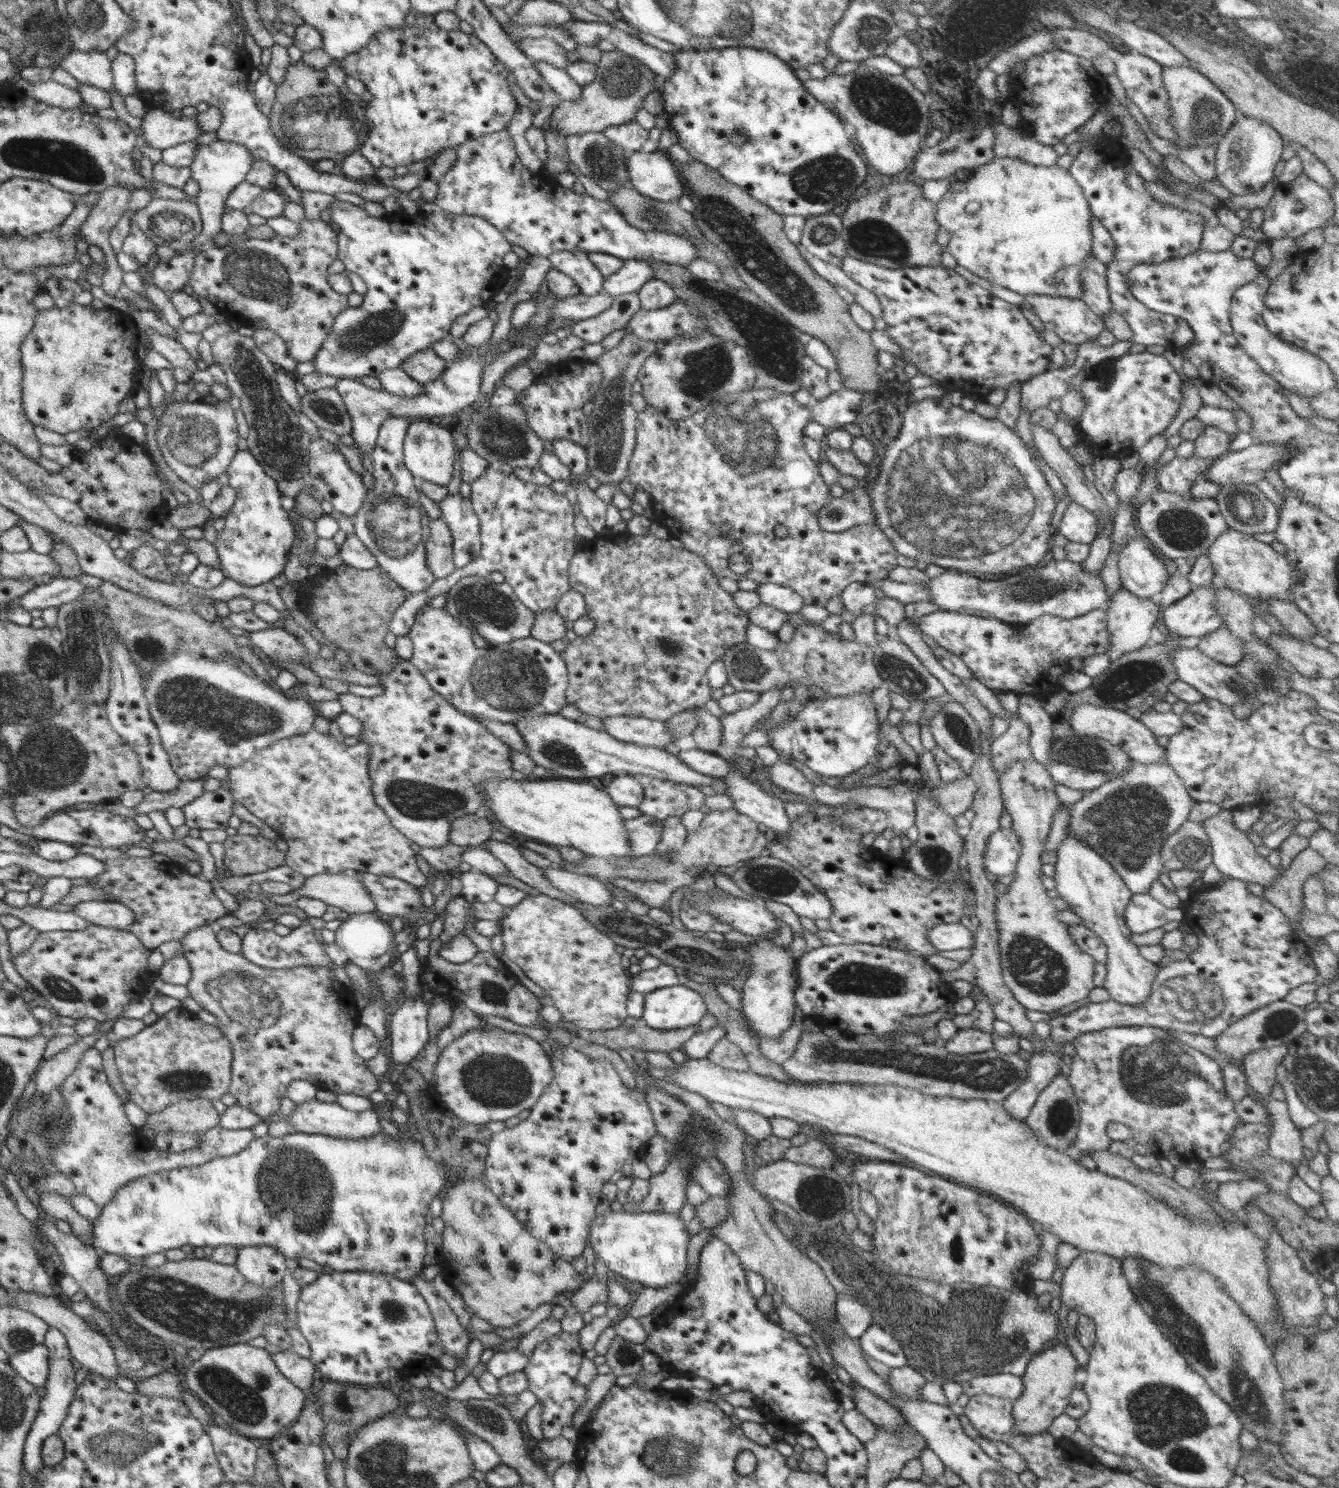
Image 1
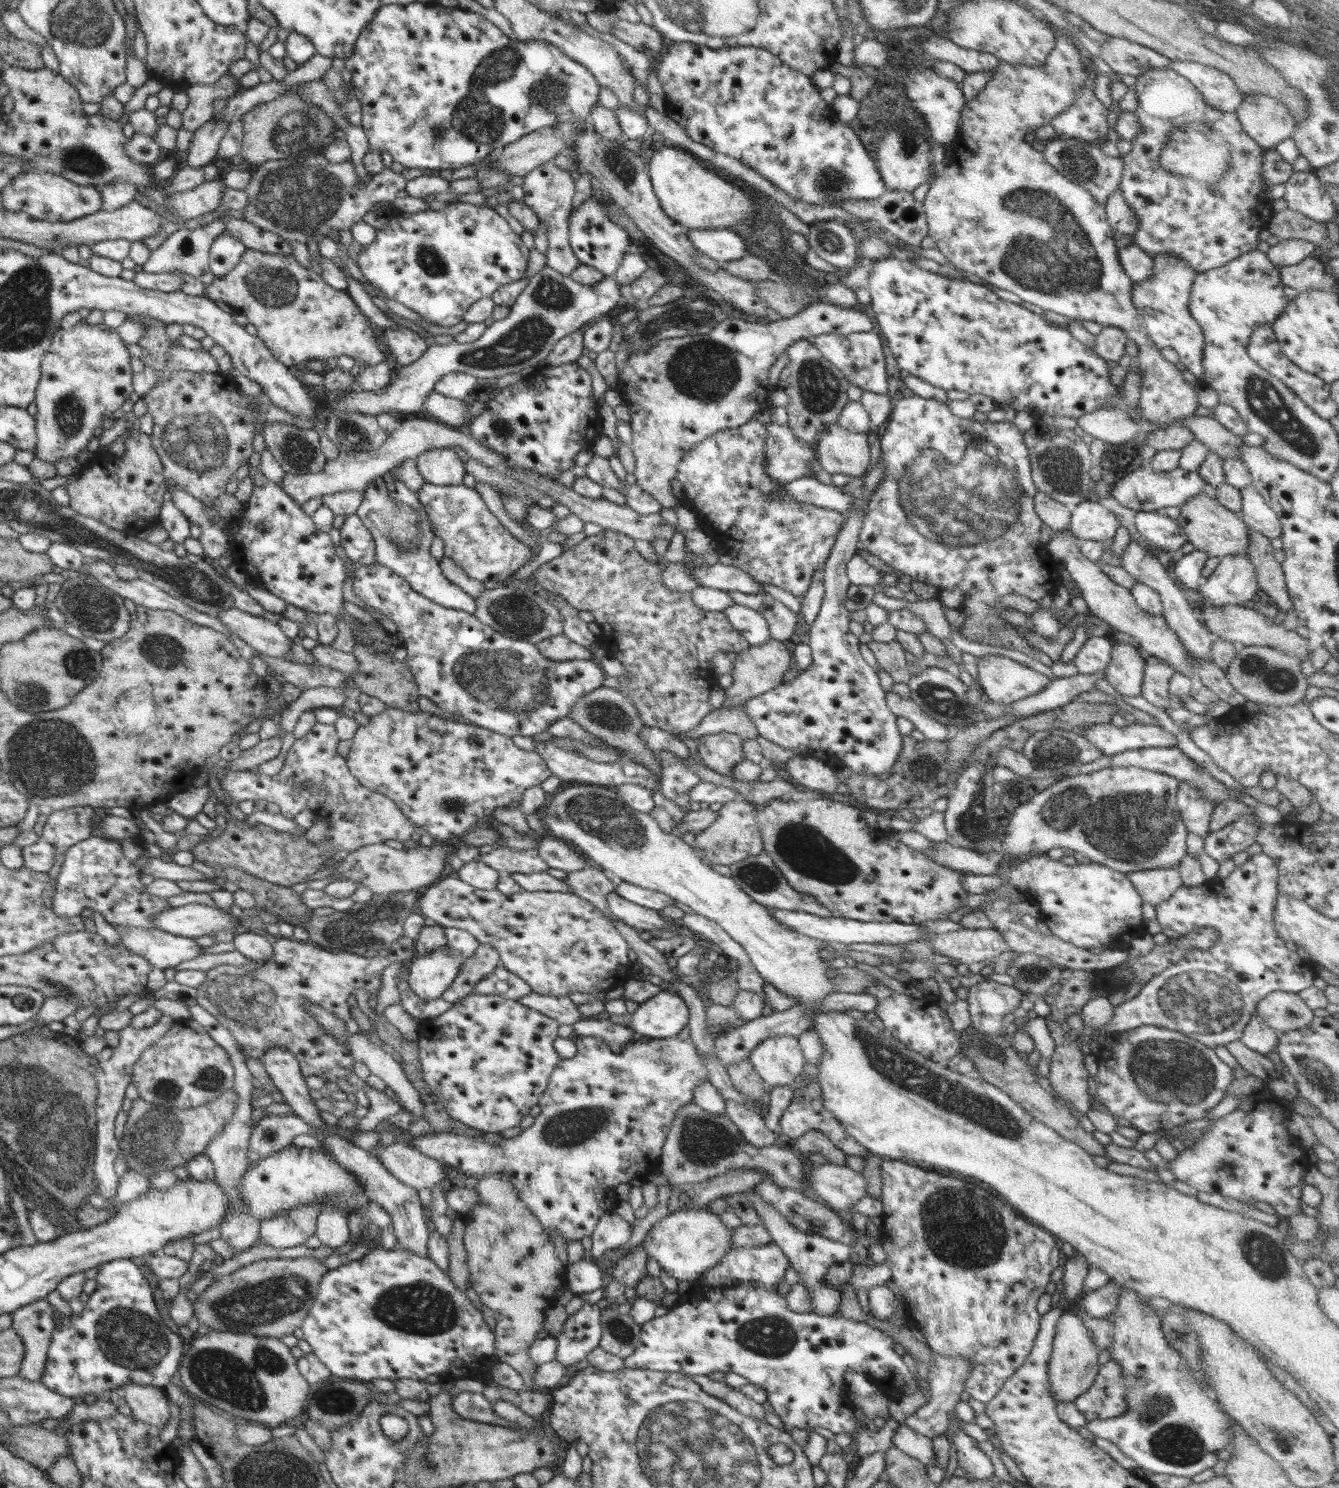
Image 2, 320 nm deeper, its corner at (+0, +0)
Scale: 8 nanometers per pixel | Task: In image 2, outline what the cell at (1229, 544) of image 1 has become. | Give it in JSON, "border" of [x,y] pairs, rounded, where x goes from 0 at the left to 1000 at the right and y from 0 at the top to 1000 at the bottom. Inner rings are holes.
{"border":[[[896,331],[896,333],[886,336],[881,340],[881,346],[878,350],[886,360],[886,364],[891,366],[893,369],[901,371],[902,374],[910,374],[912,376],[913,374],[925,373],[932,370],[931,352],[925,345],[911,340],[907,334],[902,333],[900,331]]]}

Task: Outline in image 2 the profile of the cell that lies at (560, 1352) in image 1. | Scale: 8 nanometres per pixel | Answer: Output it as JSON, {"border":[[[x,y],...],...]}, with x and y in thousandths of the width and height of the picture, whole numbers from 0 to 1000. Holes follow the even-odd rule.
{"border":[[[436,876],[430,883],[424,884],[421,893],[414,898],[415,915],[424,919],[437,914],[447,905],[450,897],[449,882],[445,876]]]}

